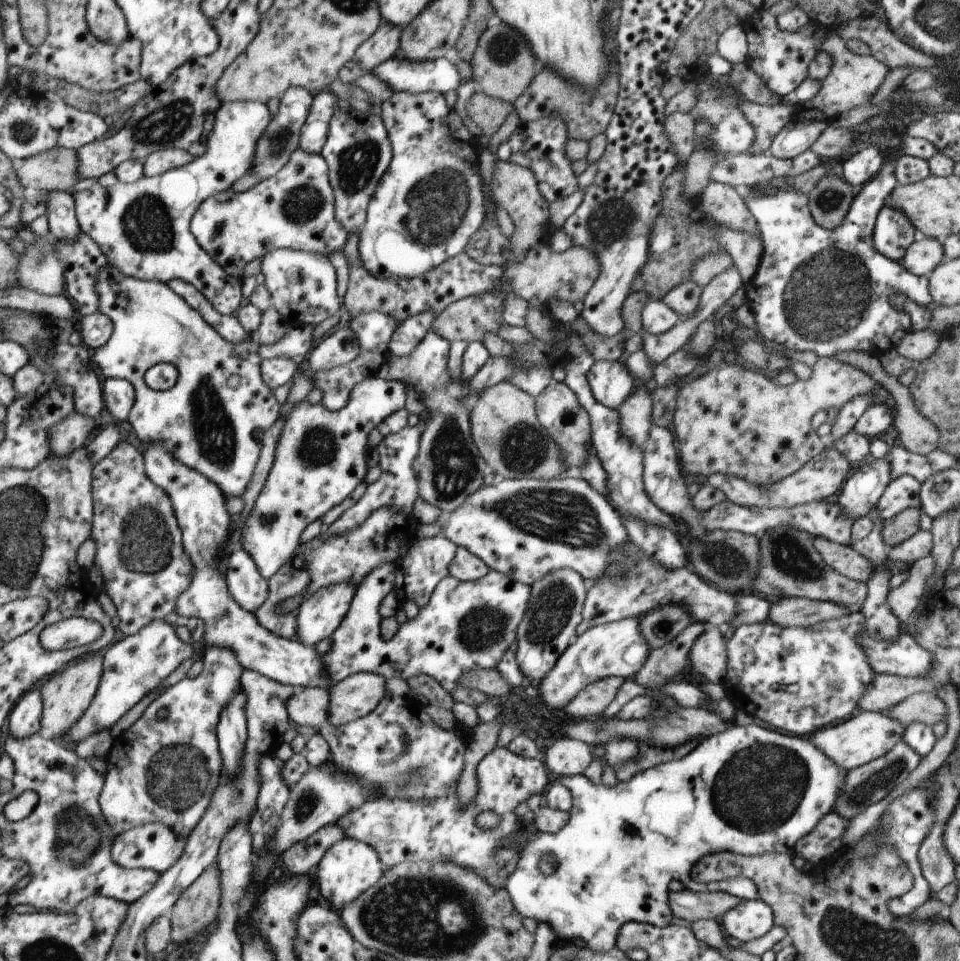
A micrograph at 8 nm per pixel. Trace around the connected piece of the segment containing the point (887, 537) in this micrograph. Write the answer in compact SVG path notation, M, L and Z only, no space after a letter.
M905 508L893 518L884 520L881 529L883 544L886 544L888 548L897 546L913 536L919 530L920 514L920 509Z

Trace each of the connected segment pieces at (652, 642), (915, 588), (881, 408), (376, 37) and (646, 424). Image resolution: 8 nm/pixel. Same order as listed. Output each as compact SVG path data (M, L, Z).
M667 604L663 608L654 608L639 620L639 632L650 650L661 648L674 636L677 636L691 622L689 612L677 604Z
M930 554L915 560L907 569L907 578L887 592L885 602L901 624L905 624L917 608L924 592L925 580L933 572L933 568L933 557Z
M887 400L881 404L871 404L855 421L853 432L867 438L876 438L883 434L893 420L893 407Z
M387 22L382 23L378 30L358 47L353 60L361 69L373 70L377 64L381 64L383 60L387 60L397 53L401 31L401 28L397 26L391 26Z
M643 382L635 391L614 409L618 416L619 436L622 436L631 446L643 448L651 430L651 397Z

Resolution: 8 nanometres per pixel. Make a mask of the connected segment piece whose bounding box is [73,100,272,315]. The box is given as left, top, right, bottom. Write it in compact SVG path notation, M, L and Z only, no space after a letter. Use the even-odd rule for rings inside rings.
M237 100L222 103L216 115L215 126L209 137L209 150L205 152L205 156L195 157L195 162L168 170L165 174L156 177L143 177L132 183L119 181L115 186L108 187L98 182L86 191L75 192L73 195L77 220L82 232L89 234L102 248L105 256L108 256L111 264L115 264L127 276L163 283L173 279L185 280L202 292L221 314L235 315L246 302L241 292L243 281L236 276L231 276L226 268L223 268L223 265L199 244L195 233L191 232L191 222L194 214L207 199L230 191L238 180L252 170L255 159L258 158L259 140L270 130L271 121L269 106L263 101Z

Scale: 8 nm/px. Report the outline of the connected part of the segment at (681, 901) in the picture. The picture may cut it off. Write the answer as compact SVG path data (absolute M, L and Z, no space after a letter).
M685 888L680 891L671 891L670 908L675 914L677 920L683 920L688 926L699 919L714 919L722 917L729 912L731 908L735 908L742 901L737 896L731 896L727 892L693 892Z

